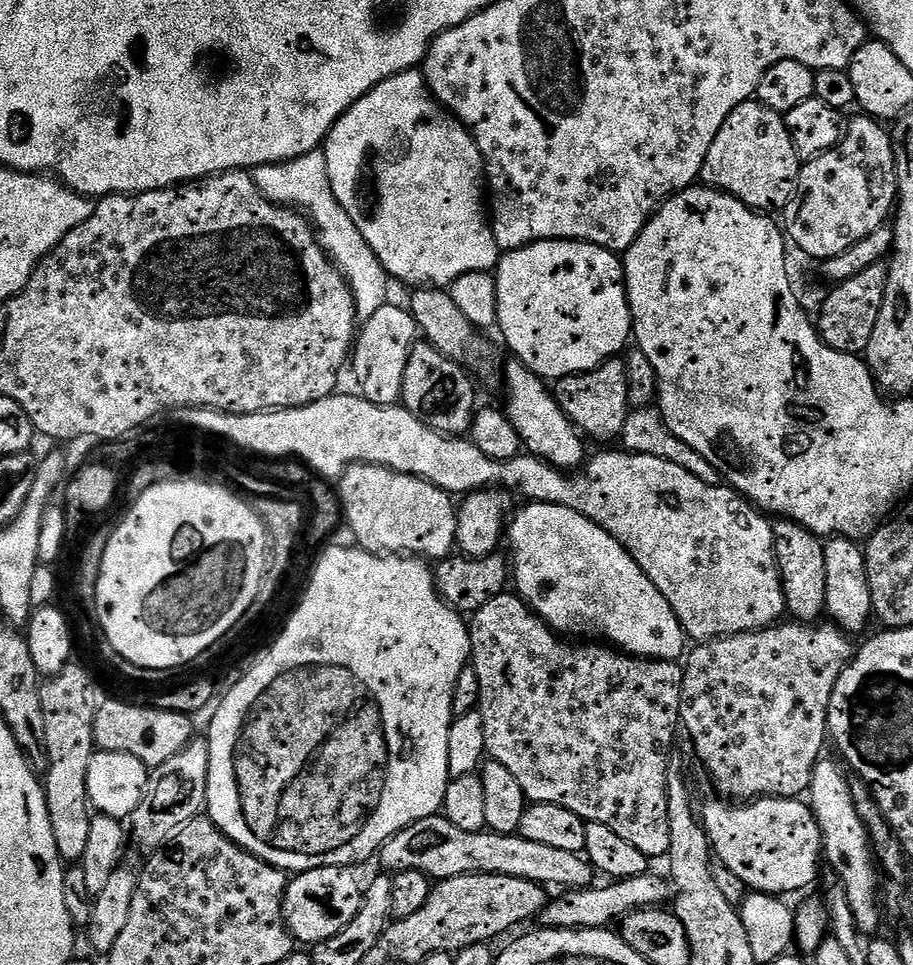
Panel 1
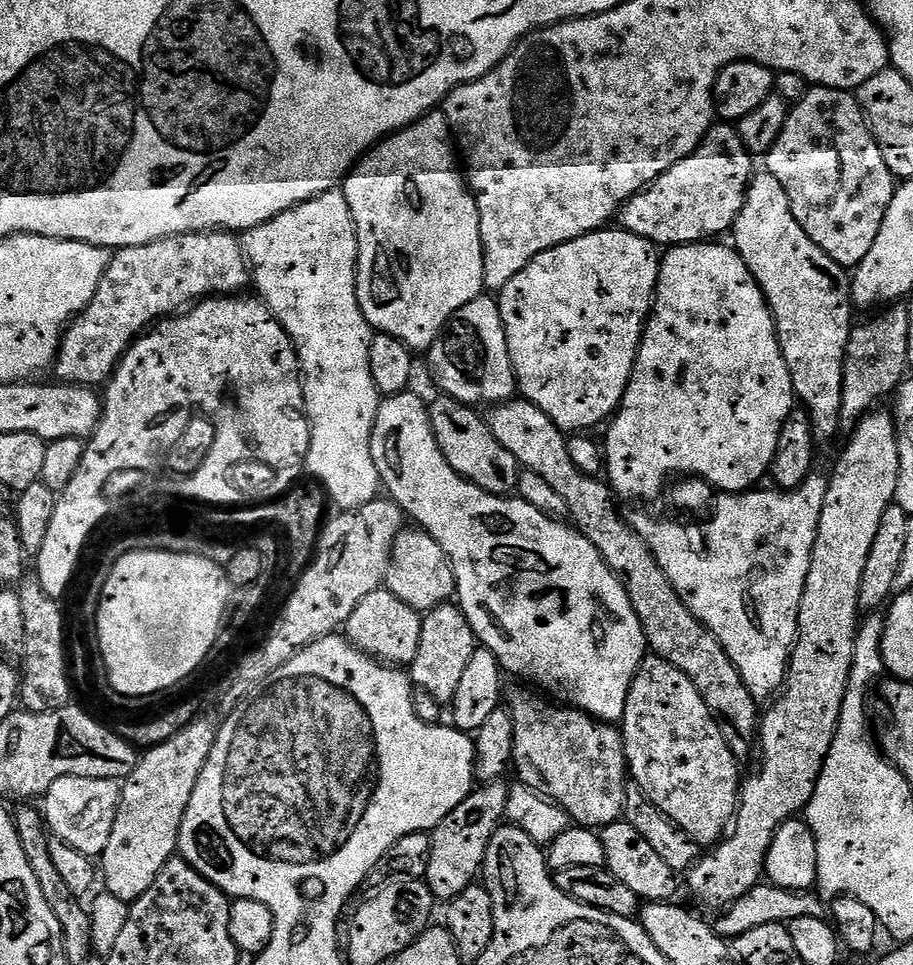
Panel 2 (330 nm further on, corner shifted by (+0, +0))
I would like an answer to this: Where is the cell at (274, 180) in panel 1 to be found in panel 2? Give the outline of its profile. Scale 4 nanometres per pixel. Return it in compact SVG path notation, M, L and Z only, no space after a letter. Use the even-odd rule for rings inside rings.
M343 191L323 192L320 196L302 202L258 226L243 229L239 233L238 239L244 251L244 256L248 259L251 283L254 288L256 284L257 290L260 291L257 292L259 299L264 301L264 305L272 312L272 317L284 327L286 334L292 339L292 344L296 347L296 356L300 359L300 374L304 386L304 411L308 414L308 424L312 428L310 430L312 441L310 442L308 463L306 465L307 475L324 489L327 499L331 503L333 500L338 506L337 509L347 510L358 506L366 506L366 502L377 499L382 492L380 475L374 466L374 458L372 457L372 431L374 430L376 415L382 403L382 397L379 390L374 386L374 378L370 374L370 342L374 335L374 329L366 322L356 297L356 263L358 262L360 247L356 237L356 224L352 221L350 206L346 202Z

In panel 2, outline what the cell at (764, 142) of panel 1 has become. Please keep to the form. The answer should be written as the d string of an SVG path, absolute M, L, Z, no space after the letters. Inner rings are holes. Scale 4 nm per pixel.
M713 123L711 130L682 162L674 162L666 174L657 178L618 213L619 227L625 232L667 250L678 244L698 244L731 233L744 205L744 195L754 175L754 157L731 123Z

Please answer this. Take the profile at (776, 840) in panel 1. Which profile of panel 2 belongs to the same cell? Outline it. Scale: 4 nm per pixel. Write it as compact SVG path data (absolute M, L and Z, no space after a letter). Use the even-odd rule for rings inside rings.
M645 655L626 698L622 731L628 771L635 787L644 793L650 803L658 806L662 814L666 814L682 830L686 830L686 834L690 834L696 844L719 844L729 831L736 814L742 787L741 765L730 746L726 746L726 738L722 738L720 725L710 714L706 702L702 702L702 694L694 690L694 682L690 682L690 678L682 674L682 670L670 666L670 662L662 657Z

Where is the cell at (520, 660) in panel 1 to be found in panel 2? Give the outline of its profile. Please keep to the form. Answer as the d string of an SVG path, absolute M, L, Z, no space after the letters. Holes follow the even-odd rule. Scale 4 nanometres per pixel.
M524 688L506 696L508 713L514 718L515 779L543 800L557 804L573 825L599 830L617 823L624 815L630 787L623 731L615 723L597 720L578 708L557 706Z

